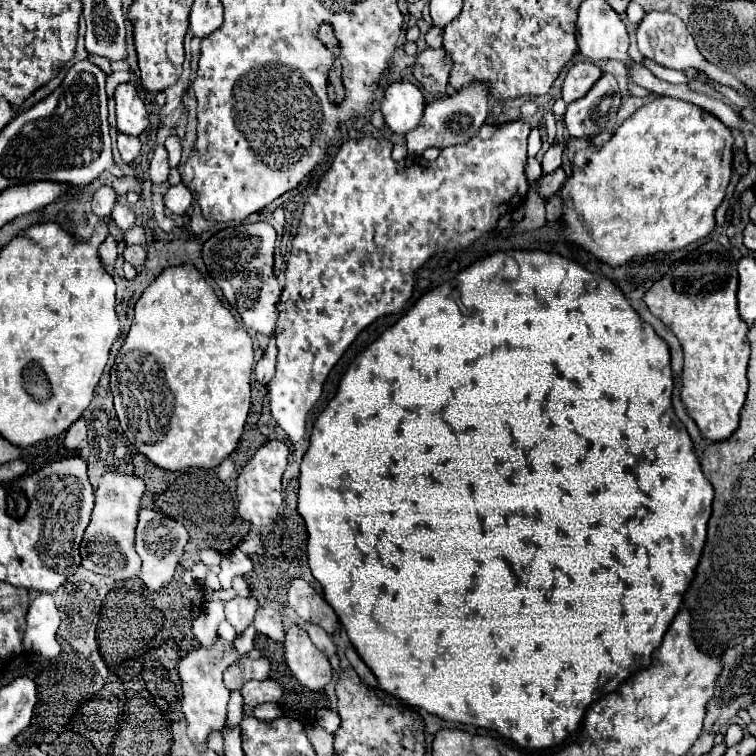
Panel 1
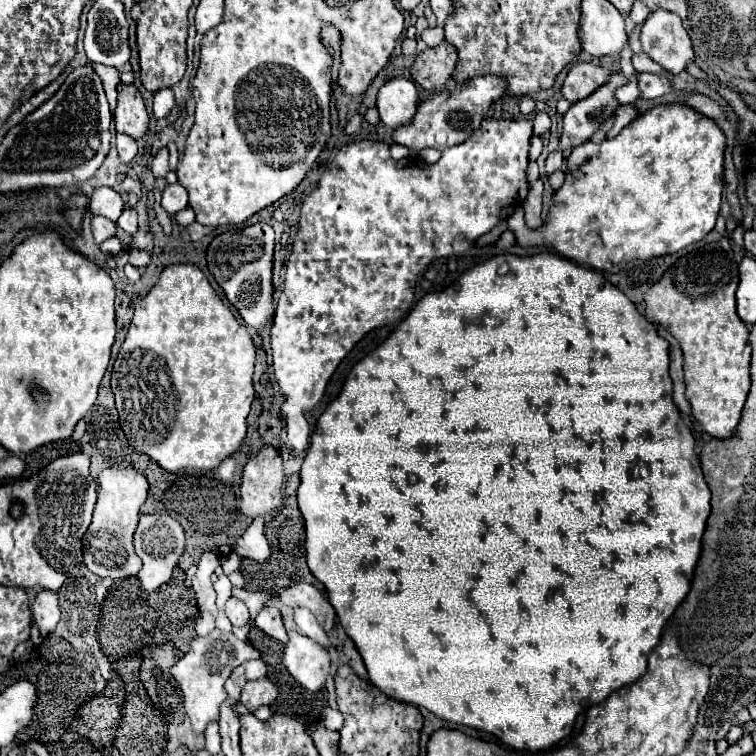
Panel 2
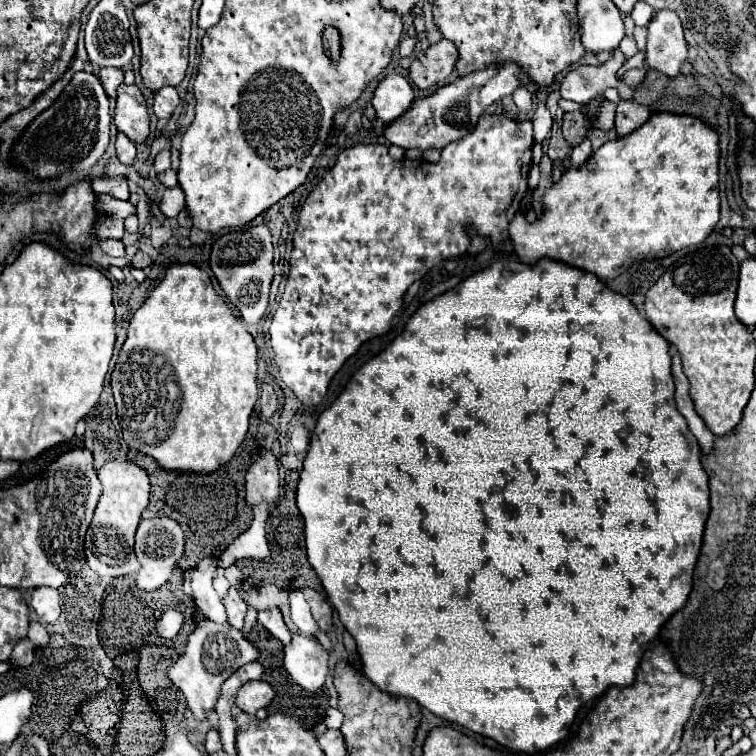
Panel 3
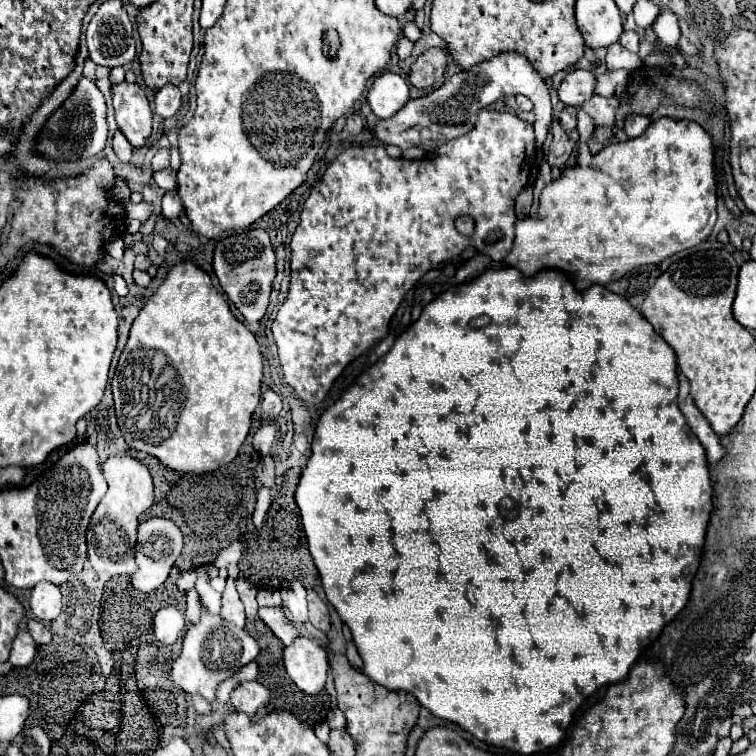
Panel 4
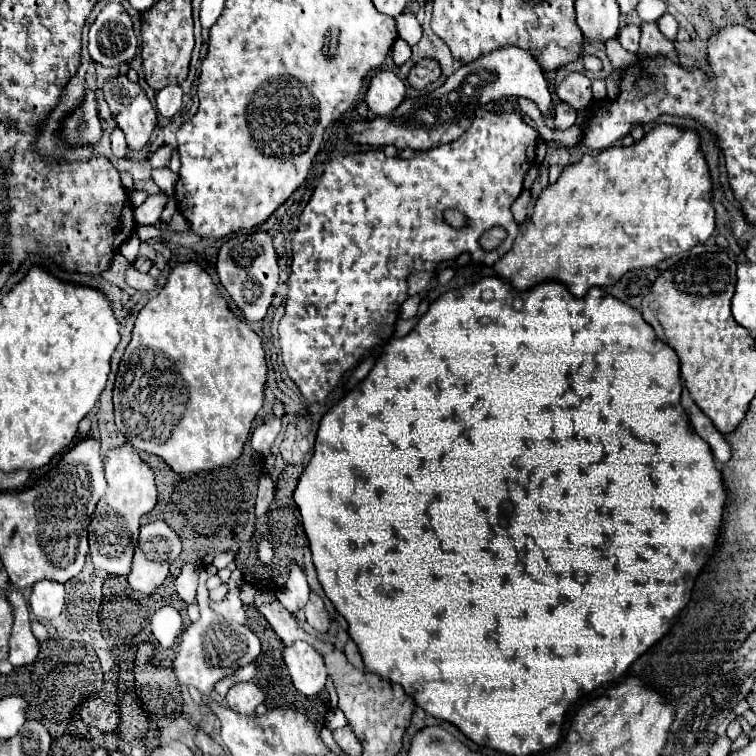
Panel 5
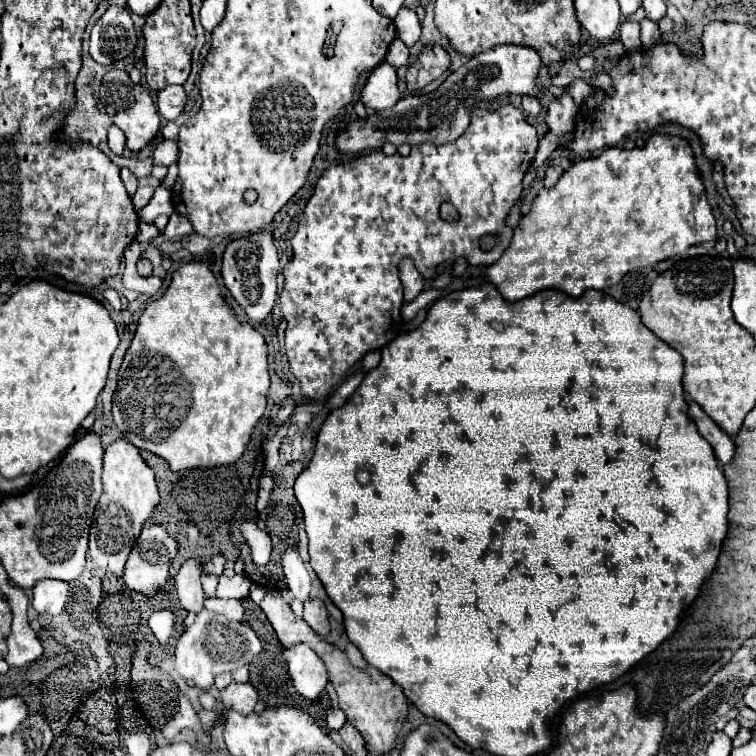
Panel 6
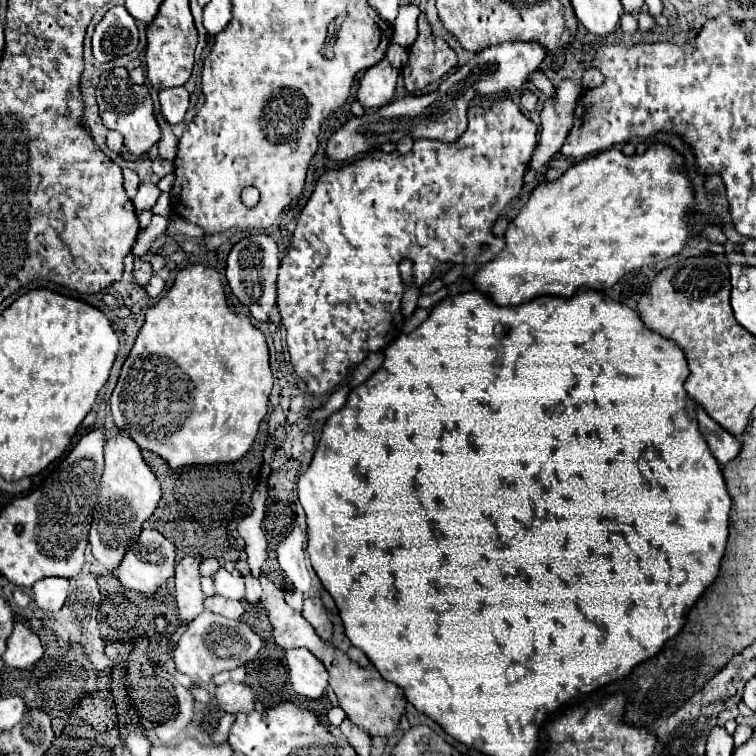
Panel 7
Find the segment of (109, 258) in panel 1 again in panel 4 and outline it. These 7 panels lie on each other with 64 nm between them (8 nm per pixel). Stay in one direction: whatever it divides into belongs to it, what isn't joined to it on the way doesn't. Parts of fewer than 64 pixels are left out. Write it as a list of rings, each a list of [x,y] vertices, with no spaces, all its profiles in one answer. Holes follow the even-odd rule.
[[[114,238],[112,242],[108,242],[104,246],[104,252],[110,254],[112,258],[118,258],[120,260],[124,256],[124,242],[122,242],[122,238]]]

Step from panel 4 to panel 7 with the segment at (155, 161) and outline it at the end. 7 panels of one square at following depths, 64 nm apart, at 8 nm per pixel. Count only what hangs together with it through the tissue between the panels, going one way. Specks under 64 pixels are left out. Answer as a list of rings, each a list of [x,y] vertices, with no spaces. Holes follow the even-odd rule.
[[[158,114],[156,118],[158,118],[158,124],[160,124],[160,128],[162,128],[162,138],[160,138],[160,142],[158,142],[158,158],[162,158],[162,160],[166,160],[166,162],[174,162],[176,150],[178,150],[178,140],[176,140],[176,136],[172,134],[168,122],[162,118],[162,114]]]

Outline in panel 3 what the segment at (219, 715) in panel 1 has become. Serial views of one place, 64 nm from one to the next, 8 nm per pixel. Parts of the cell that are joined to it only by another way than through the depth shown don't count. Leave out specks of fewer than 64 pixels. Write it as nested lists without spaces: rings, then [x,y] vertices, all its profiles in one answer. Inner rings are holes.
[[[206,622],[202,628],[196,628],[188,636],[186,652],[168,670],[168,676],[182,690],[182,694],[186,698],[186,706],[194,714],[194,718],[198,722],[204,722],[208,718],[208,714],[214,710],[214,706],[220,698],[220,688],[230,678],[230,674],[236,668],[240,668],[242,664],[258,660],[258,656],[260,656],[258,648],[254,648],[244,636],[240,636],[240,632],[236,628]],[[222,636],[236,636],[236,638],[222,638]]]

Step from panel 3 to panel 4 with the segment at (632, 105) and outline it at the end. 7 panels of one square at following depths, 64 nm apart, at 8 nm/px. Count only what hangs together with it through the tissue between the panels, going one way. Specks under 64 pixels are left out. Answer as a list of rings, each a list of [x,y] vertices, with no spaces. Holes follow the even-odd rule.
[[[632,115],[625,119],[623,131],[629,138],[640,136],[648,127],[650,118],[643,115]]]

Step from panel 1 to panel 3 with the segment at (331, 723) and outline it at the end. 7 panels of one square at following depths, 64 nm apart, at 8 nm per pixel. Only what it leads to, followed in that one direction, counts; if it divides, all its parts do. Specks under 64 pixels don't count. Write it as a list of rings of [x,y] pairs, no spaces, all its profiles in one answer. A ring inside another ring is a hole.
[[[328,708],[324,722],[326,722],[328,728],[340,728],[342,726],[342,712],[336,710],[336,708]]]

